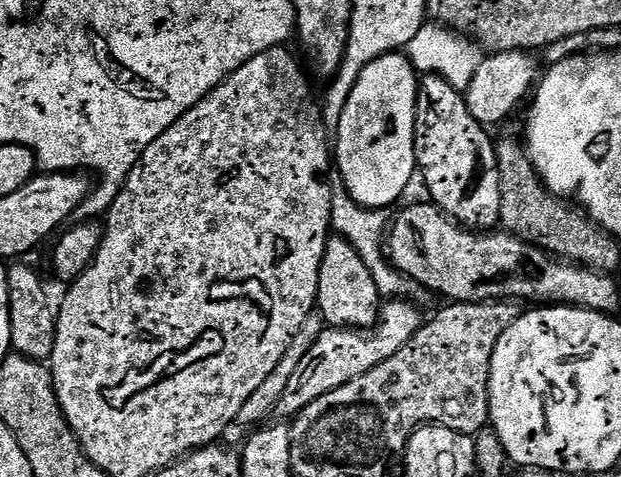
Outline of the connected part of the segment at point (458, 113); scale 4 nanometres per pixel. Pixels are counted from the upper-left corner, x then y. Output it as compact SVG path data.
M426 75L418 82L416 115L414 116L414 164L420 181L430 192L429 200L453 222L471 231L490 231L499 224L500 179L495 142L490 142L487 126L481 125L468 111L466 98L453 89L443 77Z

